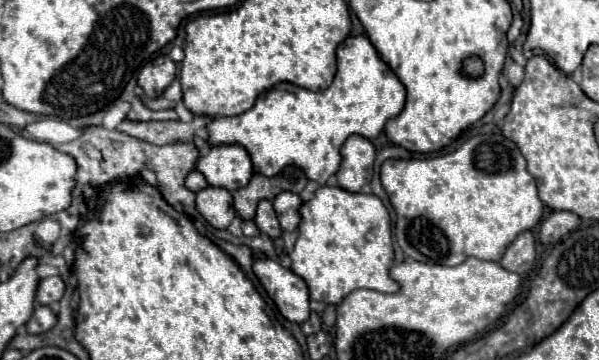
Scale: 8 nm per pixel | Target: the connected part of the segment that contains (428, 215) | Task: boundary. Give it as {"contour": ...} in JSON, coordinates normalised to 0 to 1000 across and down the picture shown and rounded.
{"contour":[[[793,375],[763,419],[716,442],[646,442],[636,464],[636,508],[663,592],[663,675],[679,714],[703,731],[766,736],[780,714],[833,725],[843,686],[866,647],[893,636],[907,603],[907,564],[873,431],[853,392],[830,375]]]}

